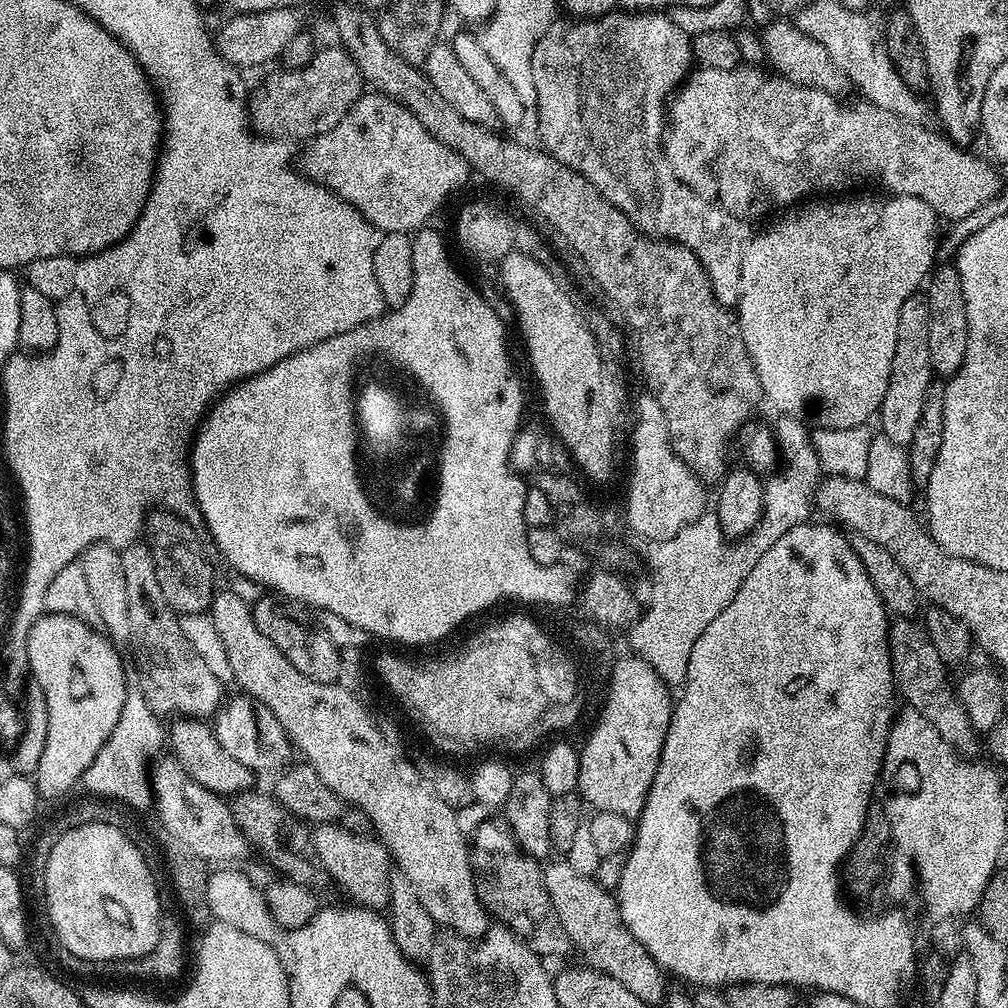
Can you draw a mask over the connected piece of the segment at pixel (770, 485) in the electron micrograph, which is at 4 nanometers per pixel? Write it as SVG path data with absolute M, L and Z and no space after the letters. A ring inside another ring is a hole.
M784 414L779 418L777 424L774 424L774 435L782 467L769 475L765 481L761 516L768 518L768 514L776 514L776 520L780 520L784 533L788 533L794 526L805 524L811 519L810 512L814 510L816 486L820 481L822 469L812 445L809 429L806 430L799 421L801 419L792 414Z

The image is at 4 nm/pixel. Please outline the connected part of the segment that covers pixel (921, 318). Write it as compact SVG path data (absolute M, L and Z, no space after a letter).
M917 294L902 302L902 314L898 322L898 342L894 350L894 366L890 370L890 386L880 403L878 421L879 431L887 440L907 446L914 438L918 418L922 418L924 403L928 397L928 387L934 383L931 362L930 342L928 341L928 322L931 318L928 297Z

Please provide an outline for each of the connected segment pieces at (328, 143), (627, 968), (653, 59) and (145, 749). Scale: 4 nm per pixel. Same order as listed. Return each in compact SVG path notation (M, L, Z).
M375 90L365 91L360 97L360 103L346 118L342 118L342 122L338 122L338 126L334 126L334 130L326 130L320 136L313 136L303 145L303 175L323 184L334 195L355 206L381 233L415 233L431 221L428 219L439 210L440 203L470 177L468 163L454 150L441 147L436 157L428 156L426 128L424 132L424 124L416 120L416 114L391 96Z
M556 859L560 860L553 864L545 863L542 871L552 910L563 935L568 935L576 943L577 950L596 971L622 982L622 986L626 986L626 990L630 990L634 998L642 998L642 1002L650 1006L656 1006L658 1002L660 1004L666 996L666 973L622 922L620 905L616 903L615 895L609 889L607 892L599 884L599 879L578 874L578 870L574 870L567 859Z
M617 10L607 12L605 16L593 16L591 18L576 18L563 20L557 19L548 27L548 32L536 43L536 49L532 55L532 69L534 70L534 90L536 91L536 120L540 123L540 136L544 139L543 147L558 162L570 166L578 174L582 174L599 192L609 200L636 228L636 231L648 238L657 240L671 240L674 244L686 246L702 262L706 274L710 278L712 293L716 296L716 301L725 306L736 306L740 303L742 294L742 260L744 251L752 243L754 228L744 221L737 213L720 207L707 195L696 191L690 184L685 184L668 162L668 157L664 155L664 141L666 139L666 109L670 104L670 97L684 83L694 64L694 49L687 33L683 32L674 24L670 17L660 10Z
M135 682L128 685L128 703L126 711L120 715L118 726L114 728L108 741L104 744L104 751L96 758L95 771L100 771L92 780L92 788L96 792L109 792L109 797L119 799L129 805L151 805L154 800L154 792L150 787L149 777L145 774L144 767L151 756L160 752L160 747L166 744L166 728L162 725L161 717L153 712L148 704L147 695Z

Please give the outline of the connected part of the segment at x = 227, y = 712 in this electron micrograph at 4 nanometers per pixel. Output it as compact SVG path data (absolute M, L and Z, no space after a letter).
M241 697L228 706L226 704L215 717L214 727L219 742L238 762L253 772L285 769L293 761L294 753L294 744L285 728L264 703L258 703L253 697Z

